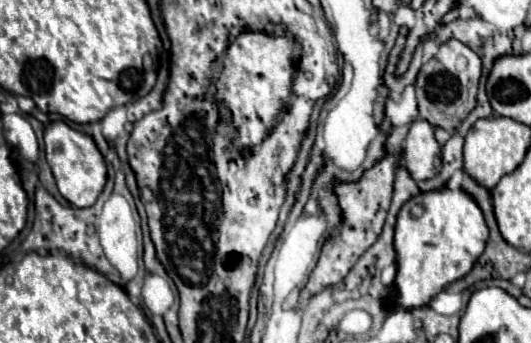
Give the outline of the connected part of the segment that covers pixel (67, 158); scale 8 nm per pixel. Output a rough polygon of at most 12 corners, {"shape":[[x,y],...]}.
{"shape":[[63,121],[45,129],[59,193],[91,207],[107,181],[93,139]]}

